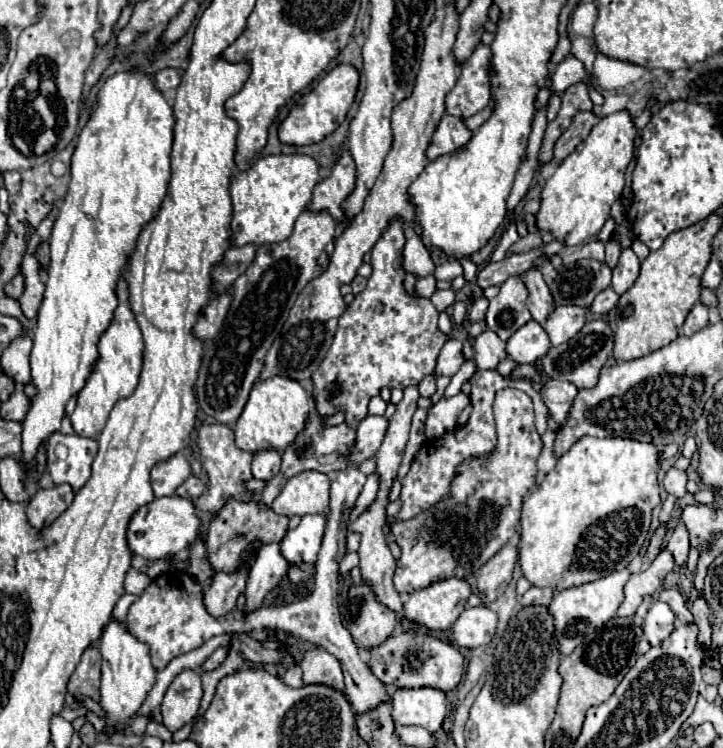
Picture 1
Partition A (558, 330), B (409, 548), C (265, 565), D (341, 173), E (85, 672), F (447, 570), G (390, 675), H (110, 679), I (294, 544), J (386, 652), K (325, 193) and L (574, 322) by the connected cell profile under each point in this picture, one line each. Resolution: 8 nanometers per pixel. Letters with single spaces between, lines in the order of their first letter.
A L
B F
C
D K
E
G J
H
I

